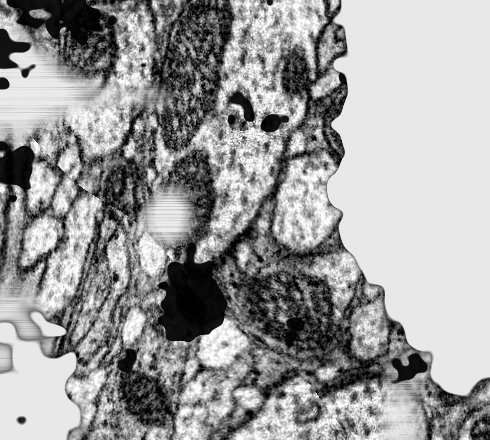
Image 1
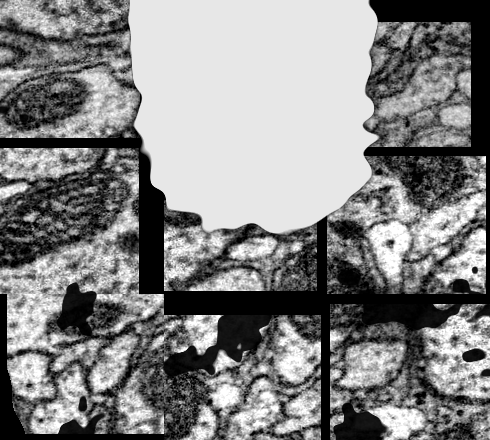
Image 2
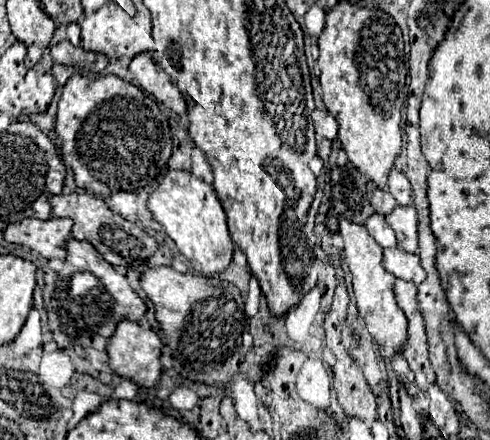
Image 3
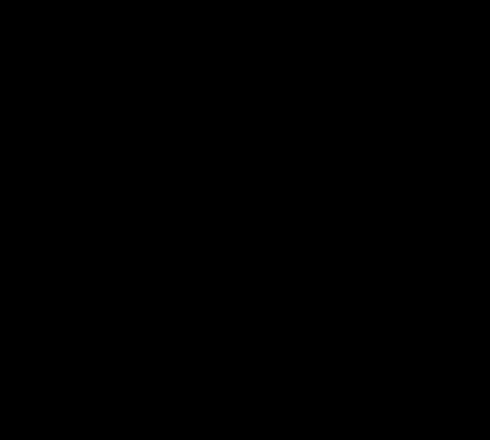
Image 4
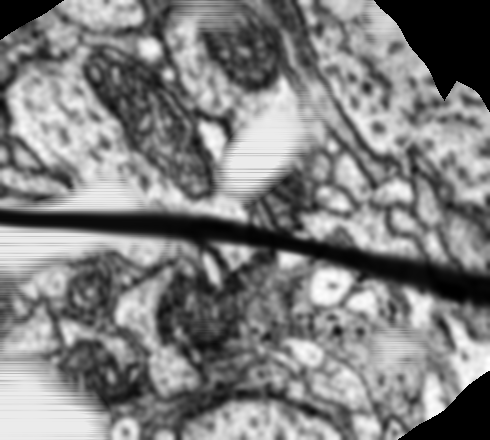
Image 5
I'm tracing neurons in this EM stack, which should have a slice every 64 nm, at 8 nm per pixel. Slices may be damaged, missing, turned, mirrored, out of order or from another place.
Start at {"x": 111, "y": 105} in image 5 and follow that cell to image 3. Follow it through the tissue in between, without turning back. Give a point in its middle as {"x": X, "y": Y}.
{"x": 235, "y": 75}

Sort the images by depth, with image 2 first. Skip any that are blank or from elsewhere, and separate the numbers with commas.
2, 1, 3, 5

